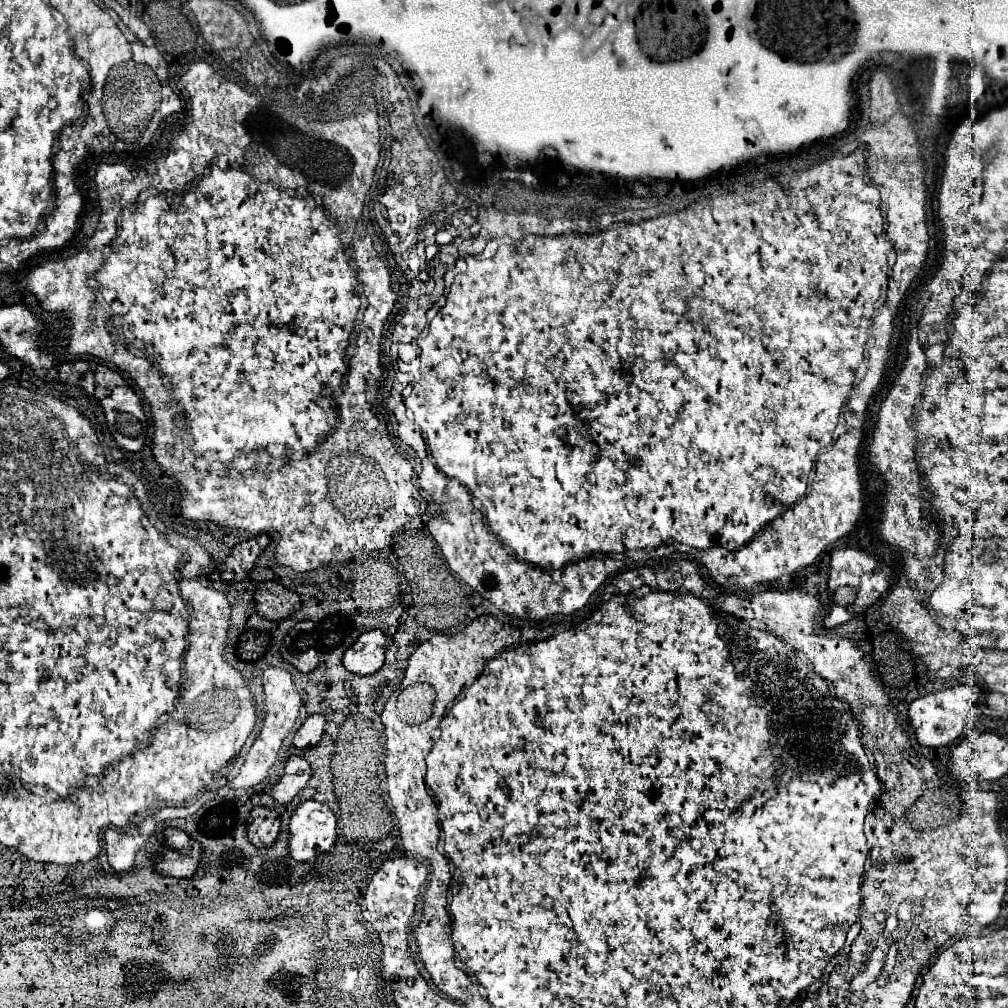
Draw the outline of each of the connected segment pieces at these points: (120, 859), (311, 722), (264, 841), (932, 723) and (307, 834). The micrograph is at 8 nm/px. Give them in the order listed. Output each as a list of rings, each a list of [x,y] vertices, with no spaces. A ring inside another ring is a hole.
[[[106,829],[104,841],[110,867],[122,873],[134,867],[136,853],[144,845],[144,839],[136,831],[118,831],[118,829]]]
[[[320,713],[320,715],[310,715],[304,725],[296,731],[294,735],[294,745],[300,747],[300,749],[306,749],[306,747],[314,747],[322,735],[324,735],[324,727],[326,727],[326,717]]]
[[[256,807],[250,813],[248,833],[250,833],[250,843],[254,843],[254,847],[270,847],[280,835],[278,813],[268,807]]]
[[[964,683],[964,685],[928,693],[924,697],[918,697],[916,701],[912,701],[910,709],[908,709],[908,717],[910,717],[910,725],[916,733],[918,743],[926,745],[926,747],[944,747],[944,745],[954,743],[958,737],[962,737],[968,731],[968,725],[972,721],[976,721],[980,697],[982,697],[980,687]],[[970,713],[974,713],[974,719],[970,717]]]
[[[302,801],[290,821],[290,855],[296,861],[308,861],[328,852],[336,841],[336,815],[318,801]],[[334,829],[334,831],[318,831]]]

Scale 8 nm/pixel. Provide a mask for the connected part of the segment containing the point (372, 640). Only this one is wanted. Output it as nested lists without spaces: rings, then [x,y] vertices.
[[[372,629],[358,637],[358,641],[344,653],[344,667],[356,675],[372,675],[384,665],[388,637],[384,631]]]

